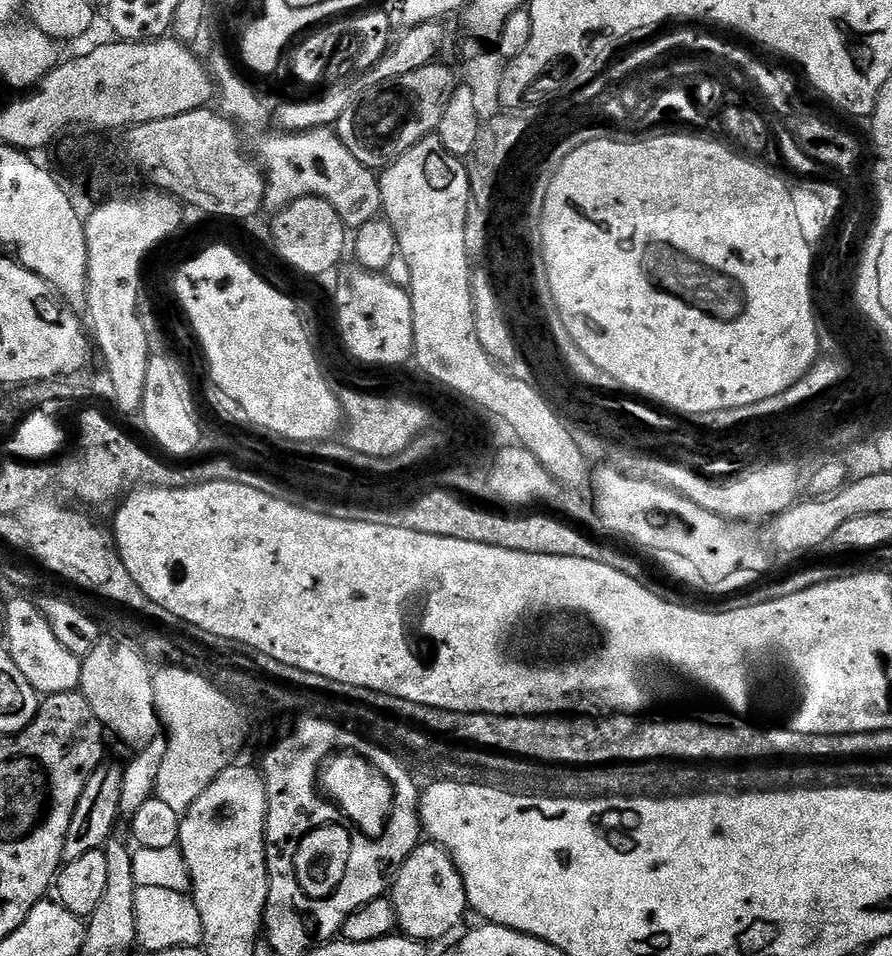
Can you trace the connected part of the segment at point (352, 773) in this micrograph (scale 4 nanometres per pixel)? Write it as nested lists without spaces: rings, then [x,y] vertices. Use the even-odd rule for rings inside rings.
[[[341,751],[323,761],[318,777],[323,795],[331,800],[360,832],[372,839],[379,839],[392,813],[395,789],[381,769],[373,767],[368,760],[351,752]]]

